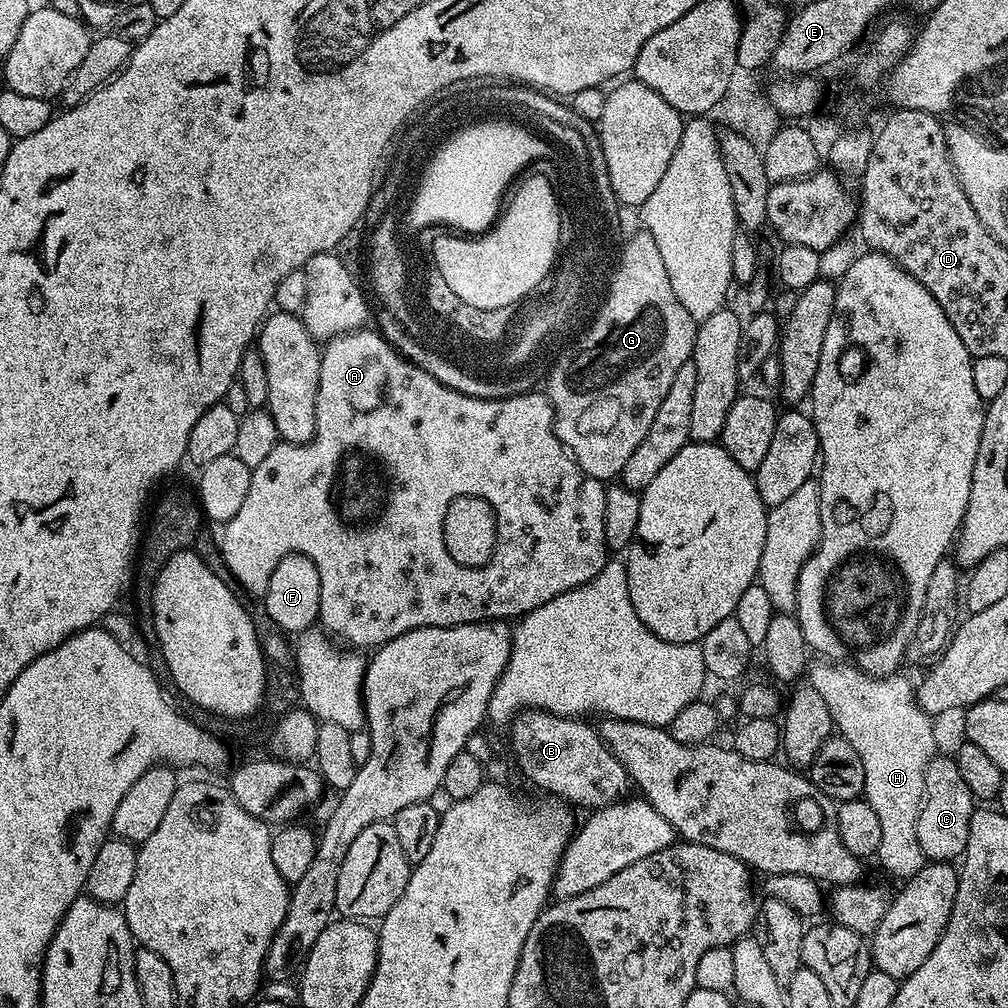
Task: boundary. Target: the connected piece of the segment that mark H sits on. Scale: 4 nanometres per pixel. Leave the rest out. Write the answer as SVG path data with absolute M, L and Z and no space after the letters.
M824 658L817 661L817 664L816 661L809 663L806 669L807 683L812 684L818 694L822 694L832 715L833 725L838 729L839 735L850 742L854 750L858 750L858 758L862 758L862 770L866 770L863 799L874 806L874 814L878 814L878 823L882 829L882 842L878 842L875 859L880 860L881 866L890 875L897 876L897 881L909 880L926 863L922 846L918 846L918 814L924 797L926 766L938 752L932 730L933 717L923 712L916 703L913 681L908 681L901 674L877 678L844 662L829 662Z

